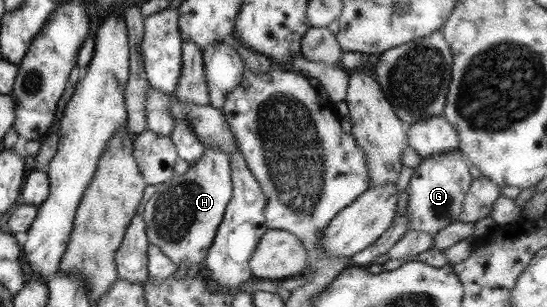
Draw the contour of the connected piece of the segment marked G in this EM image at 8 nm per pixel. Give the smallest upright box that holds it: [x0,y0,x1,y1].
[406,151,473,237]

